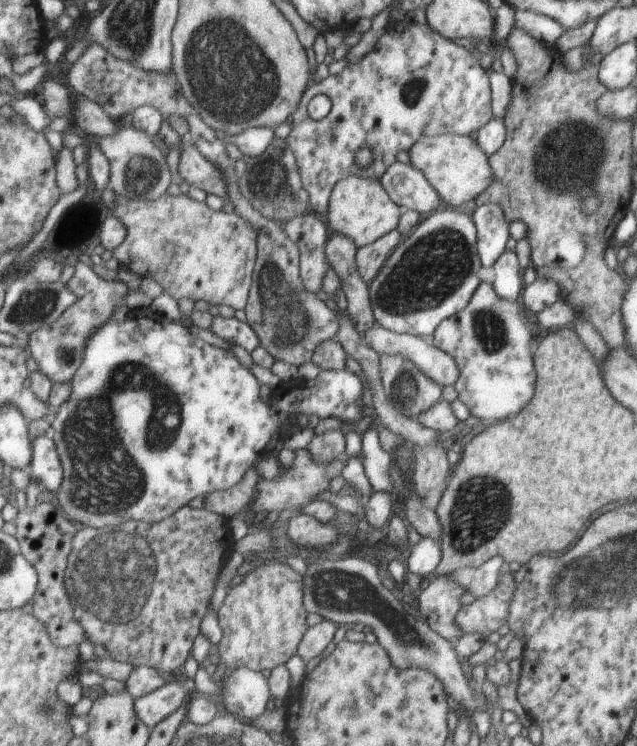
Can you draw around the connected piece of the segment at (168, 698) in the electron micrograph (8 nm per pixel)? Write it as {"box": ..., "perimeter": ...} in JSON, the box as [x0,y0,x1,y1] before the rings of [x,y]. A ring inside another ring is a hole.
{"box":[134,679,196,730],"perimeter":[[[185,679],[164,684],[134,702],[137,718],[150,730],[181,708],[188,695],[196,694],[195,680]]]}

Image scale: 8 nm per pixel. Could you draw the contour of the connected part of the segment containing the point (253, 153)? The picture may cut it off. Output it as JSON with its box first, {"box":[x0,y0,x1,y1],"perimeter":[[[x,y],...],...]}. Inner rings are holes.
{"box":[223,127,275,160],"perimeter":[[[251,127],[240,130],[237,136],[225,135],[223,138],[226,145],[229,143],[234,144],[244,155],[259,160],[275,138],[275,130],[270,127]]]}

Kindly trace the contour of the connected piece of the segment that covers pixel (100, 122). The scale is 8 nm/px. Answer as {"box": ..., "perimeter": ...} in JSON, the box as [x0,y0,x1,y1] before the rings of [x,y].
{"box":[73,94,120,138],"perimeter":[[[73,94],[76,102],[73,109],[73,121],[89,136],[96,138],[115,136],[119,130],[120,121],[112,119],[96,102],[90,101],[81,95]]]}

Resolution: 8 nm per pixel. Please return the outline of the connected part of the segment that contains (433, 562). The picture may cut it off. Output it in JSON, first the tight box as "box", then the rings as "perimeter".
{"box":[407,538,442,576],"perimeter":[[[422,538],[408,556],[407,572],[420,576],[433,576],[442,561],[441,546],[430,538]]]}

